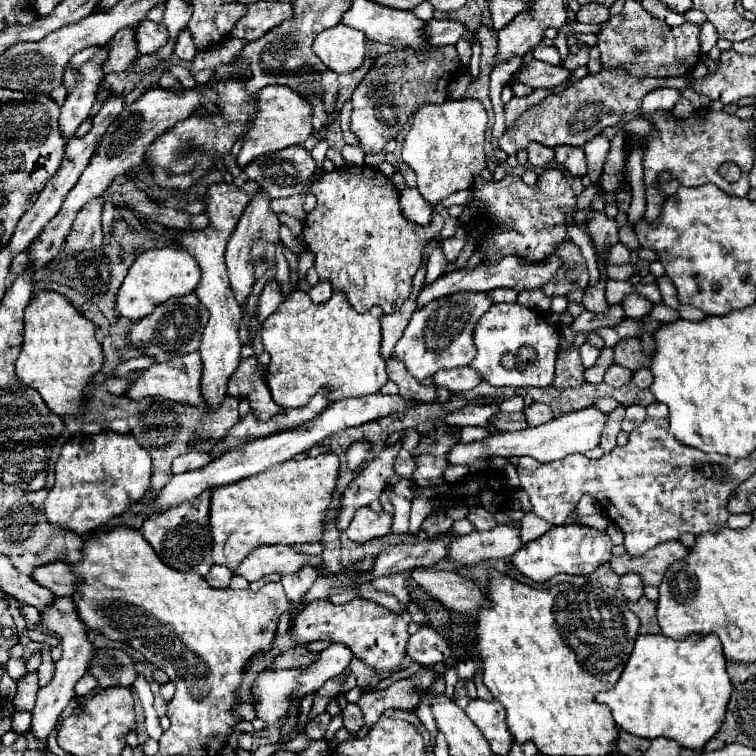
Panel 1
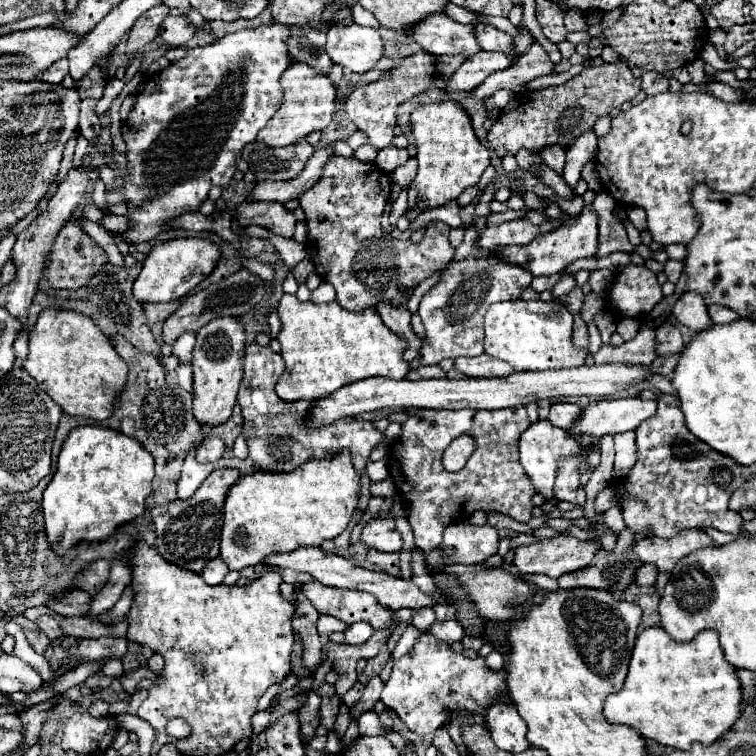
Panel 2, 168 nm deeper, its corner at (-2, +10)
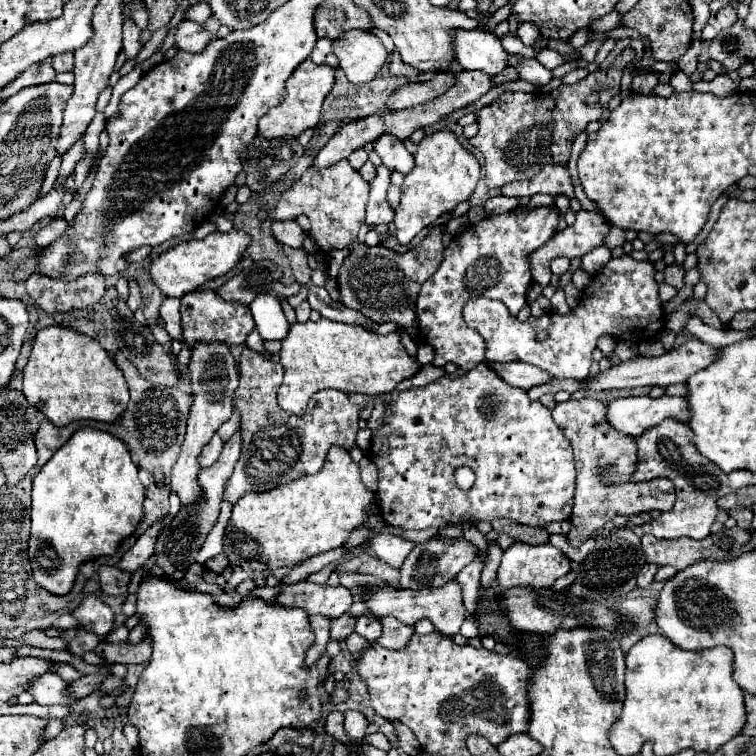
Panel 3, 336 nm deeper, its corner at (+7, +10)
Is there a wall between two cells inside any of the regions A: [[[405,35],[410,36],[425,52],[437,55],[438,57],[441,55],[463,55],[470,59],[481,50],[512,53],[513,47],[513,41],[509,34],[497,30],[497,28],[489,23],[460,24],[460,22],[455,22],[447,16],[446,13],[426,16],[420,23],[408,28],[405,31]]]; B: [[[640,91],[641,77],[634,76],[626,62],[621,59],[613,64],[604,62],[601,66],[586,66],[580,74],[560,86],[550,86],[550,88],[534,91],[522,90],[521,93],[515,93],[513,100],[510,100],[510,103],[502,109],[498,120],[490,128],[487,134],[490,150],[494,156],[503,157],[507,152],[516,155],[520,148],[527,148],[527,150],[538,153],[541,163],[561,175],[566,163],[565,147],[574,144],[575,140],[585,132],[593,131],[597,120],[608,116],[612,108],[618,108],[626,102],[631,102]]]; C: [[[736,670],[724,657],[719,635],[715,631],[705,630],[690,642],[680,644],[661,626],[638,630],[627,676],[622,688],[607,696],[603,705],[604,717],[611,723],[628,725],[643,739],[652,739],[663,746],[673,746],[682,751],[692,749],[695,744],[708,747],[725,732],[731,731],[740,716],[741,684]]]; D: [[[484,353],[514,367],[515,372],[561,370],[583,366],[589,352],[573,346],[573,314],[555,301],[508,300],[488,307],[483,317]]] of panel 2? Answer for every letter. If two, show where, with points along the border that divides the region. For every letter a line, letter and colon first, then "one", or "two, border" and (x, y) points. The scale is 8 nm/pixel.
A: two, border (472, 25), (472, 35), (481, 49)
B: two, border (564, 147), (555, 143), (547, 144), (537, 152)
C: one
D: one

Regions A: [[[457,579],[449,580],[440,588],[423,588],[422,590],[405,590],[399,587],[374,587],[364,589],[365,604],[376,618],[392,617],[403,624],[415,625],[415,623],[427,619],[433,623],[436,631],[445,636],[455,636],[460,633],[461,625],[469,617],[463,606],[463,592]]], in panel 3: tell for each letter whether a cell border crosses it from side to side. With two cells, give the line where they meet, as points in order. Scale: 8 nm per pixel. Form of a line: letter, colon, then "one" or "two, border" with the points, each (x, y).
A: one

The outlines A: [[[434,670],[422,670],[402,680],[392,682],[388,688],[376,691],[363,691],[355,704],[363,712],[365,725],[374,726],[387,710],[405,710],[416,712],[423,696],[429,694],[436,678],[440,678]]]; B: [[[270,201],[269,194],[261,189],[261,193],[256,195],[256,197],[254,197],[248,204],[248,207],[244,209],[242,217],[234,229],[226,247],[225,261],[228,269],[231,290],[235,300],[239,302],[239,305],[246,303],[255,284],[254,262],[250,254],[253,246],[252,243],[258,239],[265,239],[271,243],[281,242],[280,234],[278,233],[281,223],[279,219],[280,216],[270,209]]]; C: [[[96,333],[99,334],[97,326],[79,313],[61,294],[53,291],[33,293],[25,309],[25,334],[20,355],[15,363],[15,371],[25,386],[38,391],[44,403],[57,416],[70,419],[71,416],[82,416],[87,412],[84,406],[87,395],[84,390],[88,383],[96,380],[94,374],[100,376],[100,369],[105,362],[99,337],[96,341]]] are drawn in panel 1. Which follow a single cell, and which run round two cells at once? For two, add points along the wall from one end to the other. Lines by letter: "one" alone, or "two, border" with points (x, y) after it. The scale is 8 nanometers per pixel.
A: one
B: one
C: one

